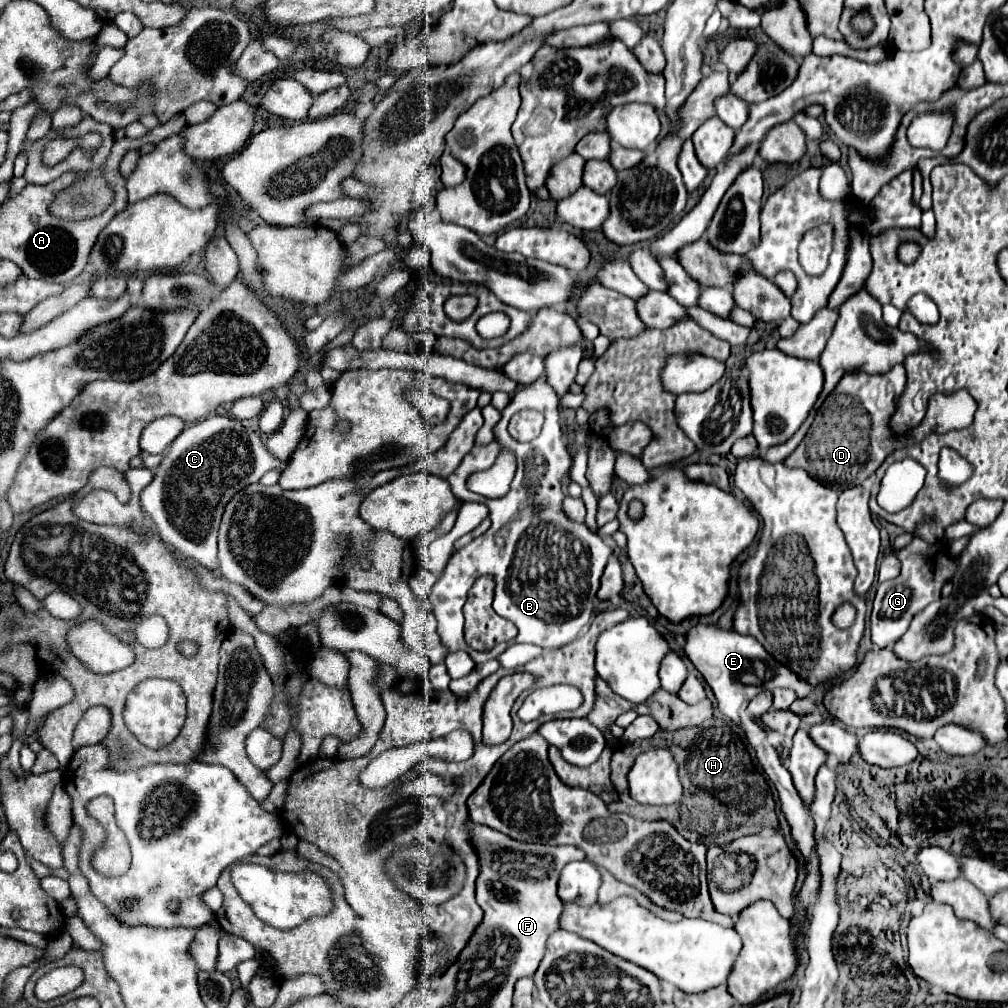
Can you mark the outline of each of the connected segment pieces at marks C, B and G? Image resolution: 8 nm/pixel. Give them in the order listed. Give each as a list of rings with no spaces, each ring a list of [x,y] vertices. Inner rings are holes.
[[[214,415],[208,417],[200,423],[194,423],[194,427],[186,427],[170,445],[170,451],[164,455],[160,467],[156,469],[156,475],[148,487],[142,489],[140,493],[140,503],[142,509],[148,513],[148,517],[154,521],[158,535],[162,537],[164,543],[168,543],[174,551],[178,551],[184,557],[200,561],[204,567],[216,569],[214,557],[216,557],[216,535],[218,535],[218,525],[224,513],[226,503],[244,487],[258,483],[258,479],[268,473],[270,469],[284,470],[288,462],[272,459],[268,455],[268,449],[264,447],[264,441],[260,435],[252,429],[246,429],[240,421]]]
[[[544,377],[516,391],[514,399],[506,405],[506,409],[502,411],[502,419],[492,431],[496,441],[482,447],[474,445],[454,469],[454,473],[446,477],[456,501],[484,503],[488,507],[492,527],[482,537],[474,539],[472,543],[450,555],[440,579],[436,581],[430,593],[430,603],[438,621],[438,635],[448,647],[448,653],[460,649],[470,651],[474,663],[494,659],[492,651],[474,651],[466,645],[464,639],[465,618],[464,614],[462,617],[462,607],[467,601],[468,589],[480,575],[494,575],[496,593],[504,593],[504,599],[496,597],[494,609],[498,615],[518,627],[518,637],[514,639],[514,643],[530,643],[542,649],[558,649],[572,643],[578,637],[580,629],[590,621],[594,613],[592,599],[600,587],[600,575],[612,553],[612,549],[598,533],[588,529],[586,523],[572,521],[562,511],[562,501],[566,495],[560,479],[566,475],[566,471],[570,471],[572,455],[566,449],[560,427],[558,395],[552,391],[552,387],[548,387]],[[524,409],[537,410],[546,420],[540,437],[530,443],[518,443],[510,437],[506,429],[510,417]],[[500,445],[516,453],[518,471],[506,497],[486,499],[482,495],[472,493],[466,487],[466,479],[472,473],[486,471],[488,467],[492,467]]]
[[[914,539],[910,545],[906,545],[902,551],[896,553],[896,557],[902,561],[902,571],[896,579],[886,581],[878,587],[874,609],[870,617],[870,631],[872,631],[872,643],[878,647],[890,647],[894,645],[908,629],[912,617],[922,611],[932,601],[940,599],[940,589],[946,581],[952,579],[956,571],[956,559],[948,555],[946,545],[928,545],[922,539]]]

